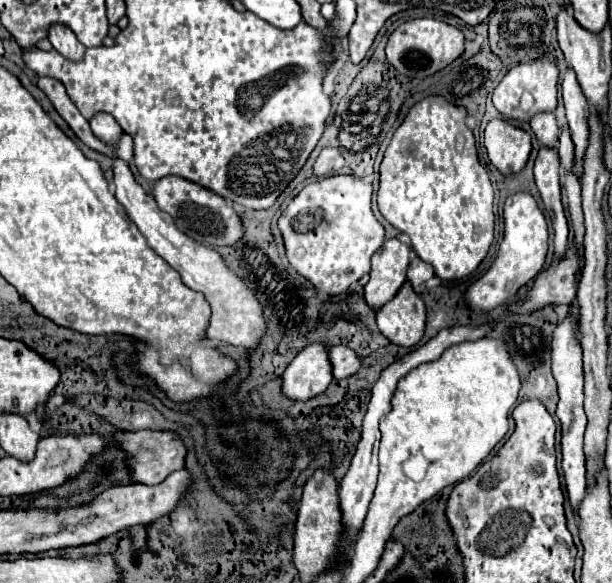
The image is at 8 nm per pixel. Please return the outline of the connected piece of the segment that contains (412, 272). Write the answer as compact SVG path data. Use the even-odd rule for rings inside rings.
M413 257L411 263L409 263L409 269L407 269L407 279L411 281L413 289L417 293L423 293L425 291L425 283L435 275L433 267L425 261L421 261L419 257Z

